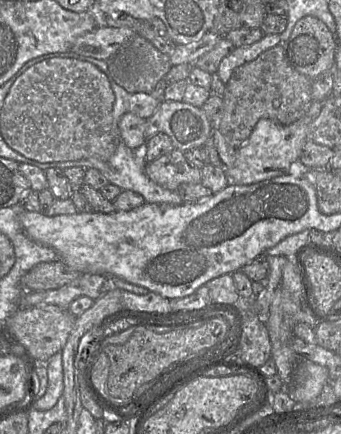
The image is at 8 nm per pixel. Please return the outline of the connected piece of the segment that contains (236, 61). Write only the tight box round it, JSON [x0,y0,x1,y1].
[217,34,281,85]

